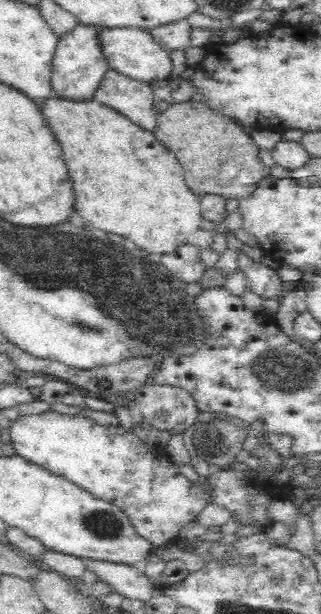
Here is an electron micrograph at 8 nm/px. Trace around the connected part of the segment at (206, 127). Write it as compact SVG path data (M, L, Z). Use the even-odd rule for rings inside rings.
M192 100L174 102L166 111L157 113L157 125L153 129L154 135L170 151L180 159L184 171L186 171L186 183L192 193L202 195L221 195L226 199L241 200L250 197L259 181L268 175L268 168L262 163L260 149L252 141L252 137L236 123L232 123L228 117L220 115L203 103Z

